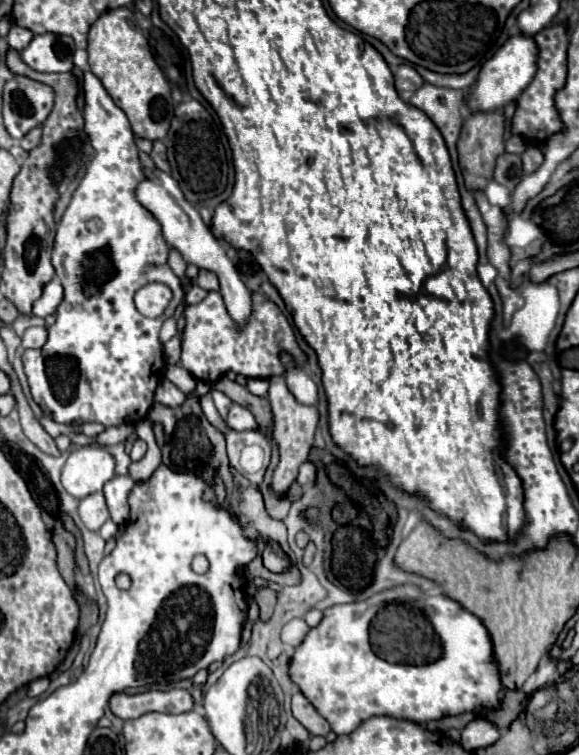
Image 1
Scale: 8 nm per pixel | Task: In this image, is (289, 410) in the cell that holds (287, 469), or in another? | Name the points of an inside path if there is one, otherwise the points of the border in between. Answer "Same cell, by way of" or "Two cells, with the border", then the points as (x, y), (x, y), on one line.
Same cell, by way of (287, 458), (289, 437)

